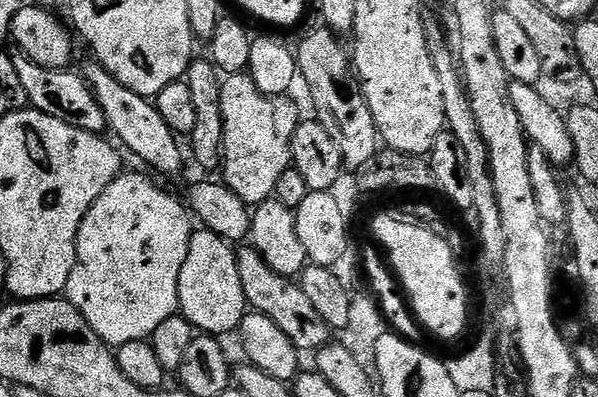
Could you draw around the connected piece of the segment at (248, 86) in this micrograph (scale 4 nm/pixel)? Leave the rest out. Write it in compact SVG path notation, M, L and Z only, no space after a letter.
M246 71L229 74L221 86L224 133L220 173L226 176L226 186L236 191L246 205L256 207L274 197L280 175L291 168L290 144L300 123L300 110L289 96L269 97L261 93Z

